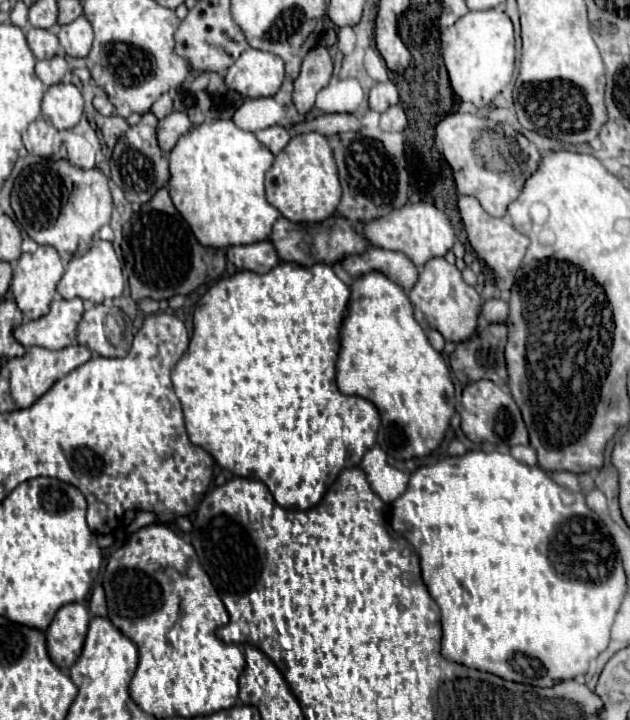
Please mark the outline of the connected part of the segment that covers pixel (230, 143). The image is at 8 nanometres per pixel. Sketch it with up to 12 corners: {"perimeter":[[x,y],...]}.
{"perimeter":[[231,119],[170,152],[170,196],[202,246],[266,240],[274,154]]}

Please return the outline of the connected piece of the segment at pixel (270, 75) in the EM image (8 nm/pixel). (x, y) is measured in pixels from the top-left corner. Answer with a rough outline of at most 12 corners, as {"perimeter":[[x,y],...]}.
{"perimeter":[[248,48],[226,72],[244,98],[274,96],[284,60]]}

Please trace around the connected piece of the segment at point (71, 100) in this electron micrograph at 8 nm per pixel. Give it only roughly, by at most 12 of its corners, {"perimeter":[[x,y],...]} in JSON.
{"perimeter":[[70,82],[50,86],[42,118],[58,130],[74,128],[84,112]]}

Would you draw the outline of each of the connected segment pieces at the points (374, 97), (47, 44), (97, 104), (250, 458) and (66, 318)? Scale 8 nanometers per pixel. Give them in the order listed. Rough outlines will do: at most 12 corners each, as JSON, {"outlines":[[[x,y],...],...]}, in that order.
{"outlines":[[[394,82],[370,90],[370,108],[386,112],[398,102]],[[50,30],[26,32],[36,60],[60,54],[58,36]],[[106,94],[94,96],[94,108],[102,116],[110,116],[114,106]],[[216,282],[174,366],[188,438],[316,506],[376,444],[336,386],[350,286]],[[56,298],[46,316],[14,336],[24,348],[76,344],[80,298]]]}

